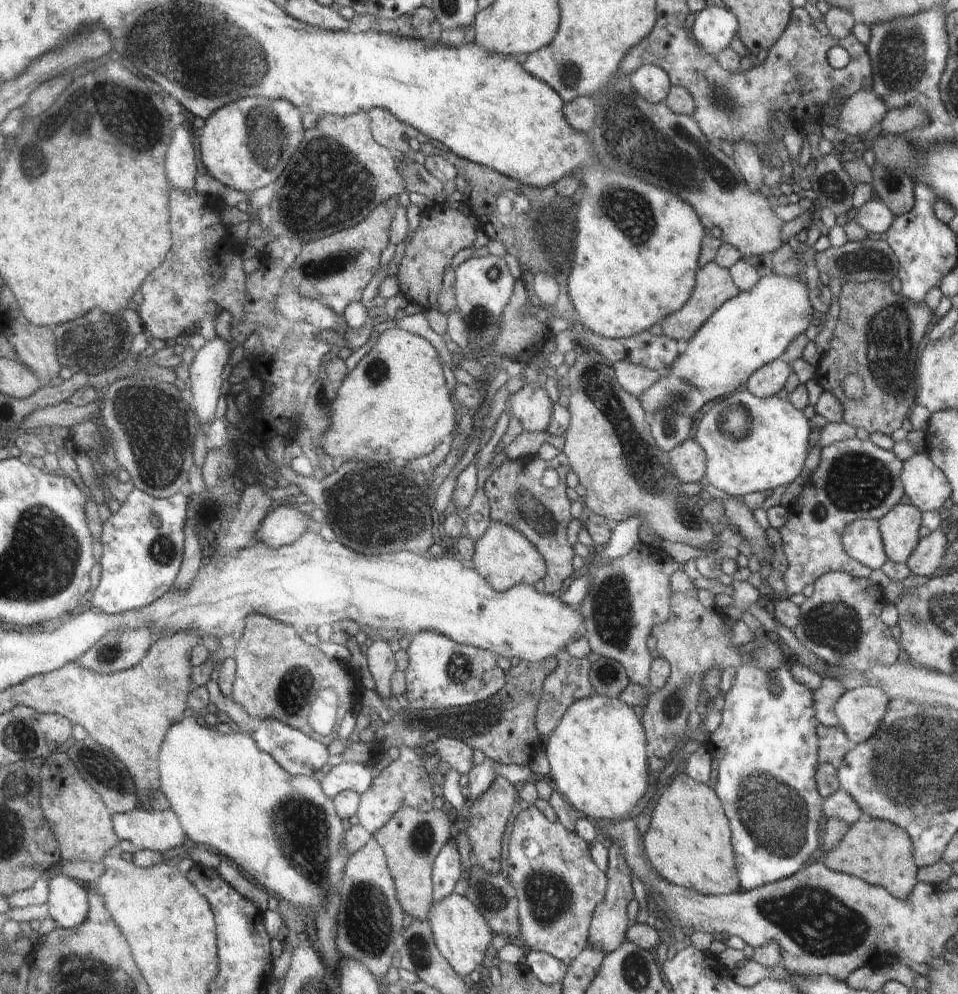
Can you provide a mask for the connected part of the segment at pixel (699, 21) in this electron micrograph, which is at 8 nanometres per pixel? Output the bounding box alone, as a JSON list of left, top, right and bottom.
[691,5,736,54]

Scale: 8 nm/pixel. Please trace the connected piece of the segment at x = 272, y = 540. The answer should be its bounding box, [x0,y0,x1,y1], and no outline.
[257,506,304,549]

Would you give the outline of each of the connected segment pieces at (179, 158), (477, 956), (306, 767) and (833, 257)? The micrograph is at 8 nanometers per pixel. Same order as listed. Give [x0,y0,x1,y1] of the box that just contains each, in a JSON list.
[[168,122,198,190],[427,892,492,977],[252,718,329,777],[814,237,899,285]]

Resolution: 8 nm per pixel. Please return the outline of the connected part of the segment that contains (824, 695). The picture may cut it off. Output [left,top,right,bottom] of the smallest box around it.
[814,677,847,728]

